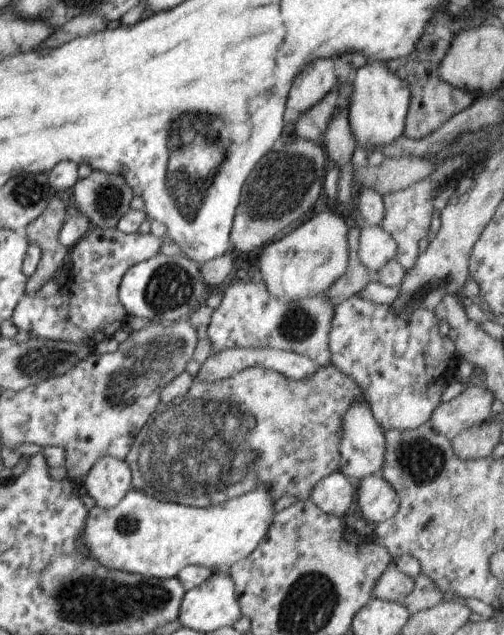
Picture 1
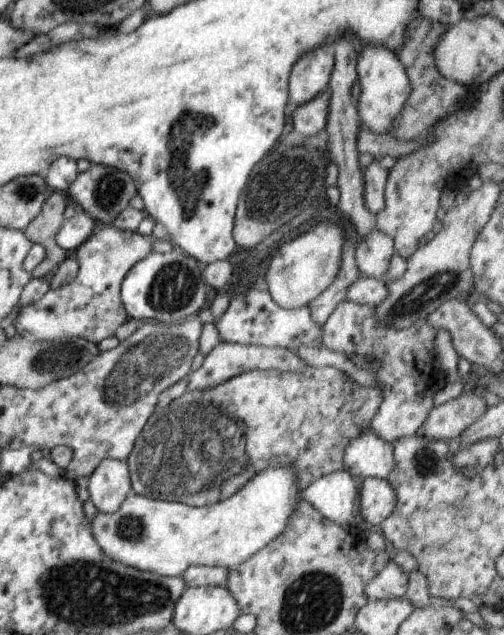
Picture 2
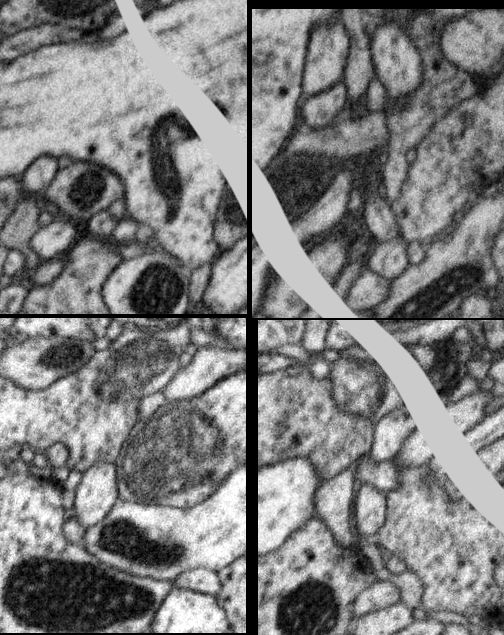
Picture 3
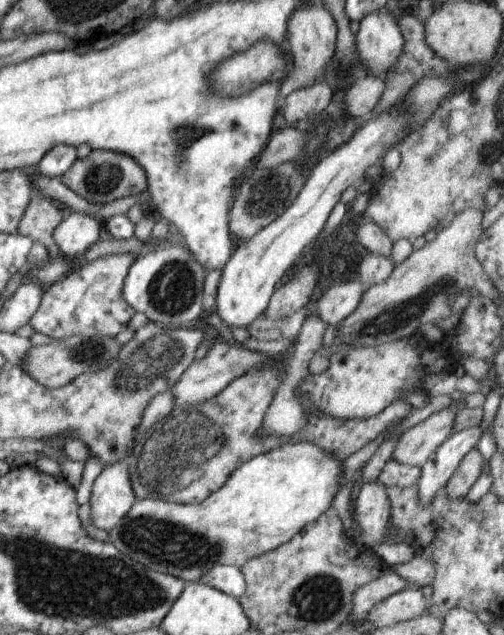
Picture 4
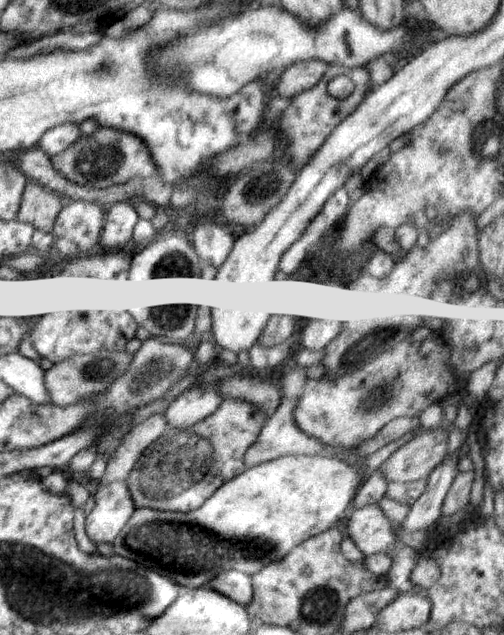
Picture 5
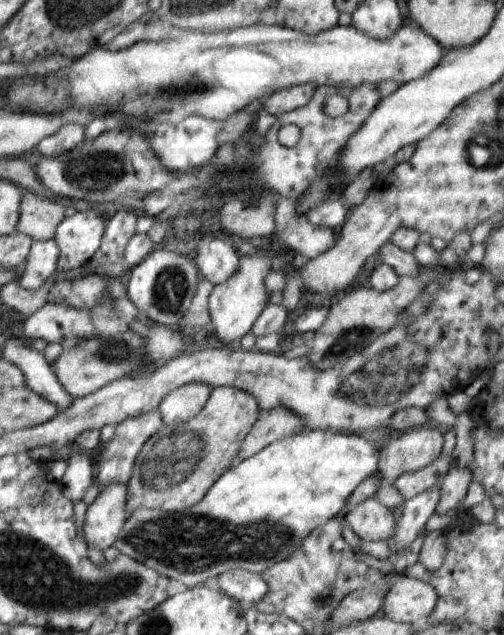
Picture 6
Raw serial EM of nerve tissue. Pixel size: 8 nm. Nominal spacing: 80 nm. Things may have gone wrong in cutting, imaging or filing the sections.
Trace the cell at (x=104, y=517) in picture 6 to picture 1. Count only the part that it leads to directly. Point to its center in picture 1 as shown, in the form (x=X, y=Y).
(x=110, y=480)

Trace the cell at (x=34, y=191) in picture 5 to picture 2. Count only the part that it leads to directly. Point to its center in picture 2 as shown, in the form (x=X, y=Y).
(x=42, y=232)

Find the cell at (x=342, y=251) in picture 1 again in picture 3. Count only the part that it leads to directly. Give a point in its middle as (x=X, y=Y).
(x=288, y=296)

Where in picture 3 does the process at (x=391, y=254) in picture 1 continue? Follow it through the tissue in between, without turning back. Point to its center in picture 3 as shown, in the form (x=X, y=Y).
(x=391, y=259)

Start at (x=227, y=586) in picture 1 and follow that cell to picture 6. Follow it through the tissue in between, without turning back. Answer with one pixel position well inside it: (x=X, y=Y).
(x=187, y=626)

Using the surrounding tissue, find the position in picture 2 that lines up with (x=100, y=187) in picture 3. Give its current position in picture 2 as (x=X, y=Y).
(x=119, y=182)

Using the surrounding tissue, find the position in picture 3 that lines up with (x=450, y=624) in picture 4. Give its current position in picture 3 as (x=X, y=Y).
(x=444, y=634)

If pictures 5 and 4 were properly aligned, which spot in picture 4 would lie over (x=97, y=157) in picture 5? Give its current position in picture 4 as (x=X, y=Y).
(x=96, y=169)

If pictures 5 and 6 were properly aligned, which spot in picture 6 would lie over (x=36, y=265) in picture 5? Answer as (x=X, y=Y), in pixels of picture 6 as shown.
(x=35, y=280)

